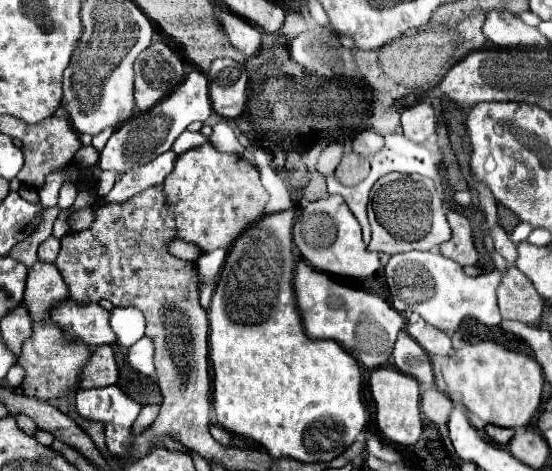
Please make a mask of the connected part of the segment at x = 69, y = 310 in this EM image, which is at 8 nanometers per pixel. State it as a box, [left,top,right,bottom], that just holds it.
[51,299,117,347]

